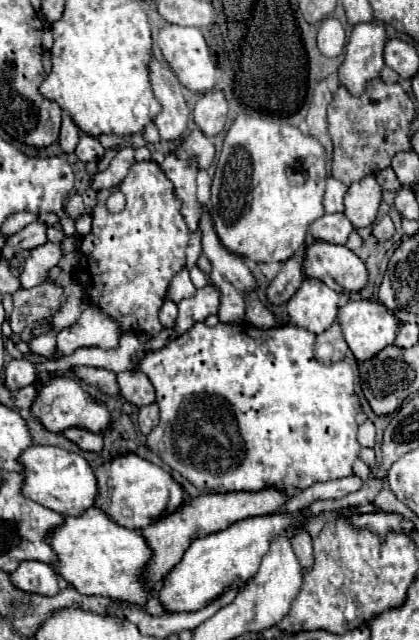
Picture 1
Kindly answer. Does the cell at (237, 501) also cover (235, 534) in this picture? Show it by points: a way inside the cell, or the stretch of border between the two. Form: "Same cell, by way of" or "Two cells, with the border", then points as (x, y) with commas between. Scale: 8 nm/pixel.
Two cells, with the border (167, 575), (179, 564), (189, 546), (197, 538), (224, 530), (236, 521), (244, 520), (251, 516), (264, 516), (264, 513), (273, 513), (283, 508)

